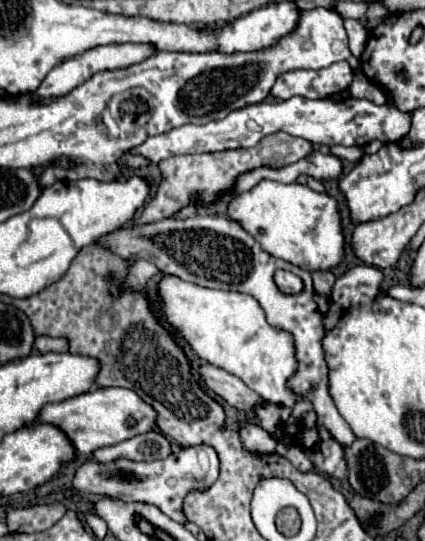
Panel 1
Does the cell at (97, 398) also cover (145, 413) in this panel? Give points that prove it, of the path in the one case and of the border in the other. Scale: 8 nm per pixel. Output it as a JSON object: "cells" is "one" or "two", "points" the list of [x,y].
{"cells":"one","points":[[122,398]]}

